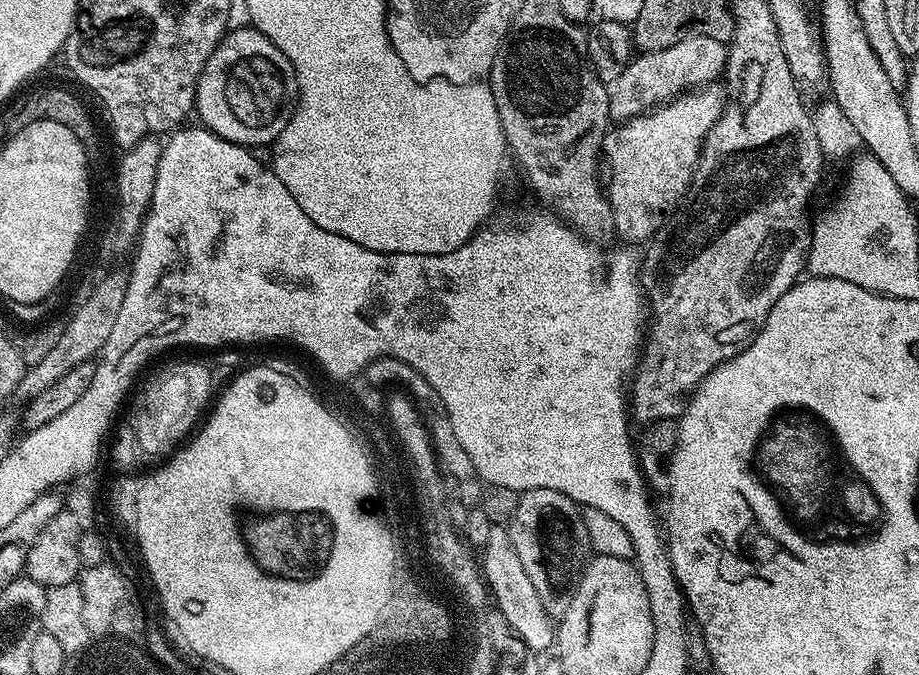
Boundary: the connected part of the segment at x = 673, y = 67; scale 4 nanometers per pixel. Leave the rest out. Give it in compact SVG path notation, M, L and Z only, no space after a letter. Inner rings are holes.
M682 36L678 42L674 42L674 46L653 52L641 51L633 55L626 70L614 78L608 89L609 117L613 121L623 122L652 111L657 104L663 104L682 92L713 84L723 77L727 61L728 44L706 36Z

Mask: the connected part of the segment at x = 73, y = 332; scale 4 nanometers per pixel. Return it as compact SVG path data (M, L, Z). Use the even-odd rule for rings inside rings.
M108 270L95 284L91 285L89 295L77 303L80 305L73 310L72 317L63 325L61 338L55 343L55 347L51 348L50 354L38 365L29 367L25 371L14 393L17 401L31 400L33 396L42 394L42 390L54 386L54 382L58 382L62 374L68 374L70 370L74 370L74 366L99 357L100 351L106 346L106 338L110 338L110 333L114 331L114 321L118 318L119 308L122 307L122 298L126 298L127 285L128 272L124 270L122 272Z

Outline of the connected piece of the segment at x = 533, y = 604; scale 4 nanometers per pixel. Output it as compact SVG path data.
M493 526L490 538L482 549L482 575L490 589L491 599L500 609L511 631L524 639L524 644L534 651L543 648L551 649L554 644L554 620L546 614L534 585L530 582L530 574L526 574L522 561L518 559L518 550L514 550L514 542L510 542L507 527Z

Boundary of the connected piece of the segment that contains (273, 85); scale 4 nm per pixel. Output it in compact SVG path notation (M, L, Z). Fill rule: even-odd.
M233 27L220 40L220 45L210 54L206 66L196 83L195 115L200 115L199 123L208 128L218 138L226 138L226 142L256 146L252 144L271 145L282 134L286 122L290 122L292 111L296 109L296 75L282 50L270 42L257 28Z

